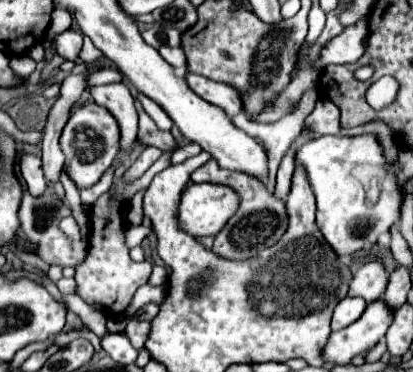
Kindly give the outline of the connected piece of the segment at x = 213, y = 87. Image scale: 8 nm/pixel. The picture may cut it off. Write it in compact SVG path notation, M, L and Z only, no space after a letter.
M193 72L185 74L185 80L187 80L189 88L195 94L199 94L203 100L223 108L229 116L235 116L235 114L239 114L243 110L241 98L239 98L239 94L231 86L221 84L221 82L213 82L213 80L209 80L205 76L197 76Z

